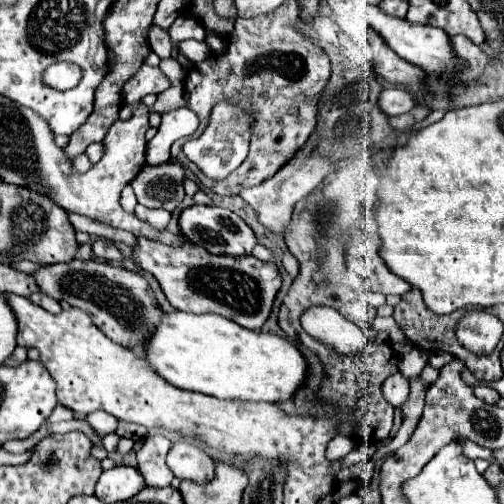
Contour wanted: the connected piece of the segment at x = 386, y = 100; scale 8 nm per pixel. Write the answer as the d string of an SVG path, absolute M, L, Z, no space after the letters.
M384 89L382 95L380 95L380 103L382 111L388 115L388 117L394 117L394 115L402 115L402 113L408 113L414 105L416 105L416 99L412 93L408 93L406 89Z

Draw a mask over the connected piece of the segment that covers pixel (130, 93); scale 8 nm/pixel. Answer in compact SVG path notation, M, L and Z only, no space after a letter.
M146 63L140 67L140 71L124 85L122 89L122 97L126 103L130 101L138 101L142 99L144 95L148 93L162 93L164 89L170 87L170 81L168 77L160 71L160 69L154 69L154 67L148 67Z

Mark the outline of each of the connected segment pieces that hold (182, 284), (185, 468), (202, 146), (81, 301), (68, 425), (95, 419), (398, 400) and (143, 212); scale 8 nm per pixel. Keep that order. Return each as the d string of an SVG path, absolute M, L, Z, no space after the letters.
M138 237L130 259L146 273L152 273L160 283L172 307L190 313L218 313L246 329L260 331L270 315L274 297L282 285L274 263L264 263L252 255L230 257L210 255L206 249L188 241L180 245L164 245L152 239Z
M178 441L168 453L168 467L180 479L192 479L196 483L206 483L214 477L212 457L190 441Z
M221 101L212 107L208 125L202 131L202 135L186 141L182 145L182 151L192 163L196 163L204 171L204 175L208 175L210 179L224 179L248 155L248 141L250 141L250 133L252 133L252 123L254 123L254 117L250 111L240 110L229 101Z
M74 259L64 265L38 267L32 277L40 293L56 301L68 301L72 307L88 313L90 319L94 319L94 323L106 333L106 337L130 349L142 345L142 339L146 339L146 331L150 331L150 327L158 323L158 315L162 315L146 279L118 265Z
M73 418L69 421L51 424L49 427L49 435L64 434L71 431L83 432L96 446L103 448L102 438L83 419Z
M92 411L90 415L86 415L86 421L96 429L100 437L116 431L118 427L118 421L114 419L114 415L108 415L106 411Z
M390 375L384 385L382 385L382 393L384 393L384 399L394 407L394 409L400 409L406 401L408 401L408 395L410 395L410 383L400 375Z
M136 205L136 217L144 223L148 223L152 229L156 231L164 231L168 221L170 221L170 213L164 211L164 209L146 209L142 205Z

